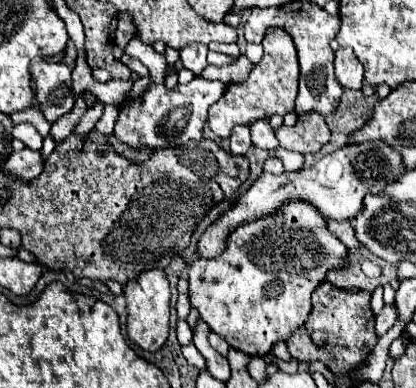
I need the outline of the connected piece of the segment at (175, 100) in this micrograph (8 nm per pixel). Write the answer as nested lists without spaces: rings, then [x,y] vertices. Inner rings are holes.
[[[135,39],[135,41],[129,41],[125,53],[129,57],[139,59],[149,69],[153,83],[141,99],[135,99],[131,103],[131,107],[123,107],[123,111],[117,119],[117,125],[115,125],[115,135],[121,141],[129,143],[131,147],[149,147],[149,149],[183,145],[191,139],[201,139],[203,127],[207,121],[207,111],[219,97],[223,97],[223,93],[227,89],[225,83],[209,81],[205,77],[195,77],[191,83],[177,85],[175,89],[169,91],[163,83],[165,61],[159,59],[159,53],[153,49],[153,45]]]

